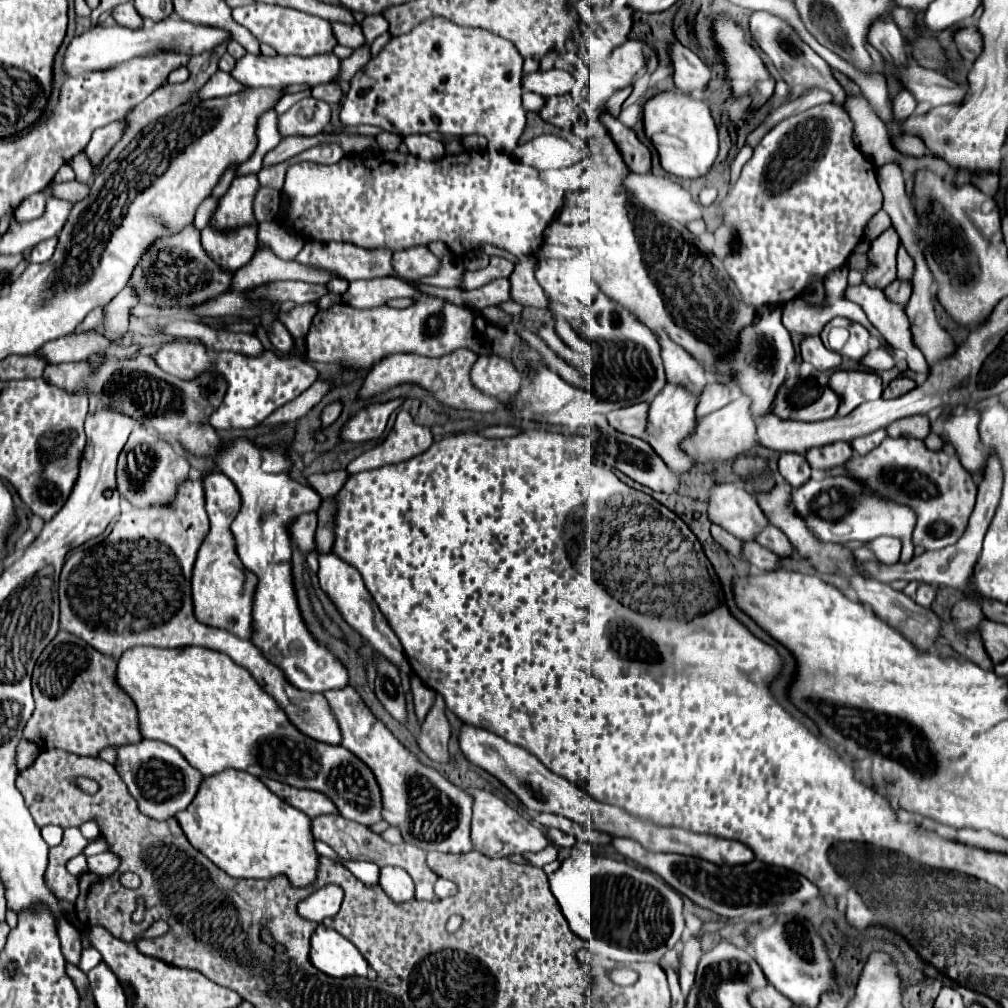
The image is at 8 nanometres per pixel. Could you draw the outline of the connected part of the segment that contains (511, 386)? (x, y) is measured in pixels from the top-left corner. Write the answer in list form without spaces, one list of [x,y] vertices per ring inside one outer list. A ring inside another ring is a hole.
[[[479,356],[479,360],[471,368],[471,380],[481,392],[489,396],[511,396],[521,388],[519,372],[511,362],[499,356]]]

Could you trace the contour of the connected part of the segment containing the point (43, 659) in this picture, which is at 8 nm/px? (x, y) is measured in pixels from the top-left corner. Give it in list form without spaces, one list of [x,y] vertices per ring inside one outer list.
[[[59,630],[37,660],[33,698],[35,712],[23,730],[23,738],[33,740],[41,750],[59,748],[79,756],[97,756],[101,752],[99,758],[115,766],[117,746],[143,740],[137,706],[117,684],[117,662],[65,630]]]

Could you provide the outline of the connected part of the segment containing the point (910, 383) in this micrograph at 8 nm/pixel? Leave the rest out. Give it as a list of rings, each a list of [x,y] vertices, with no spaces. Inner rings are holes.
[[[895,378],[895,380],[885,388],[883,398],[899,398],[899,396],[911,392],[915,386],[917,386],[917,384],[915,384],[915,380],[911,380],[911,378]]]

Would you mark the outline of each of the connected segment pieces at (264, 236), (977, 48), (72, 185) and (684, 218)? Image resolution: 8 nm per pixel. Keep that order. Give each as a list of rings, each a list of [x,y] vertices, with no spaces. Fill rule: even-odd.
[[[265,220],[259,224],[257,240],[259,240],[259,248],[269,246],[269,250],[273,250],[273,254],[283,260],[295,260],[295,256],[303,248],[303,240],[299,234],[285,230],[285,226],[273,220]]]
[[[975,26],[961,28],[955,34],[955,42],[957,42],[959,54],[969,62],[975,62],[977,56],[983,52],[983,36]]]
[[[77,180],[67,182],[67,184],[59,184],[59,186],[55,186],[55,196],[57,196],[57,198],[63,198],[63,200],[79,202],[85,194],[89,194],[89,186],[79,184]]]
[[[627,174],[627,178],[623,180],[623,188],[631,192],[647,210],[665,214],[667,218],[681,224],[701,218],[701,206],[693,202],[689,190],[669,178],[653,174]]]

